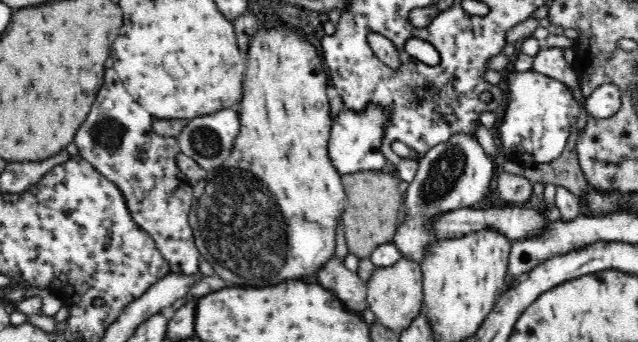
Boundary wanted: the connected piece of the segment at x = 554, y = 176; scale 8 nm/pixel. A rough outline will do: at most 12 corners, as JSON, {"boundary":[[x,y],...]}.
{"boundary":[[570,125],[560,157],[525,167],[536,184],[553,184],[579,197],[581,215],[600,217],[587,203],[591,190],[578,164],[578,128]]}

